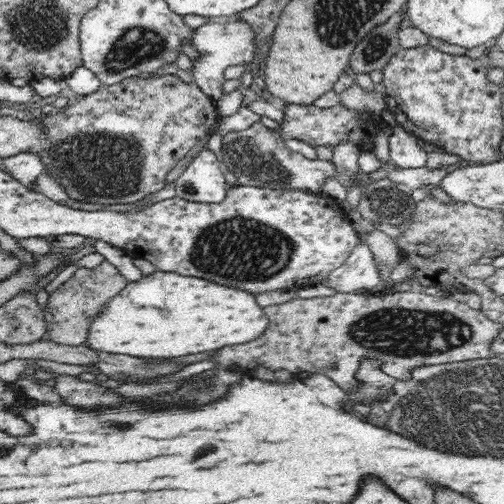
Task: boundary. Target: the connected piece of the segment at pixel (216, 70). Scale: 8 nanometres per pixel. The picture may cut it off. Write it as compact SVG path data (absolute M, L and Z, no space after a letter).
M233 19L226 21L213 20L208 24L199 26L191 32L191 44L200 54L192 59L192 78L194 82L212 100L218 100L222 96L223 72L228 66L250 64L254 60L255 44L253 43L253 32L247 24Z

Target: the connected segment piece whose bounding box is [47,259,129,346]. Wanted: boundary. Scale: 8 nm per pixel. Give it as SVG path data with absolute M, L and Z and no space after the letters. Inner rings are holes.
M104 259L96 268L78 268L74 270L74 274L62 283L52 294L48 296L47 311L52 318L50 322L50 340L68 346L80 346L85 345L88 340L88 334L90 334L92 322L96 316L102 316L104 314L104 306L118 294L122 292L125 286L128 286L129 282L126 282L124 276L120 275L118 268L114 267L110 262Z

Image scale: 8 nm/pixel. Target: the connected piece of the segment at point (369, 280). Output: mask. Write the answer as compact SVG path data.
M360 238L344 265L332 271L322 284L338 292L366 292L383 280L381 266L374 258L376 255L370 251L364 238Z

